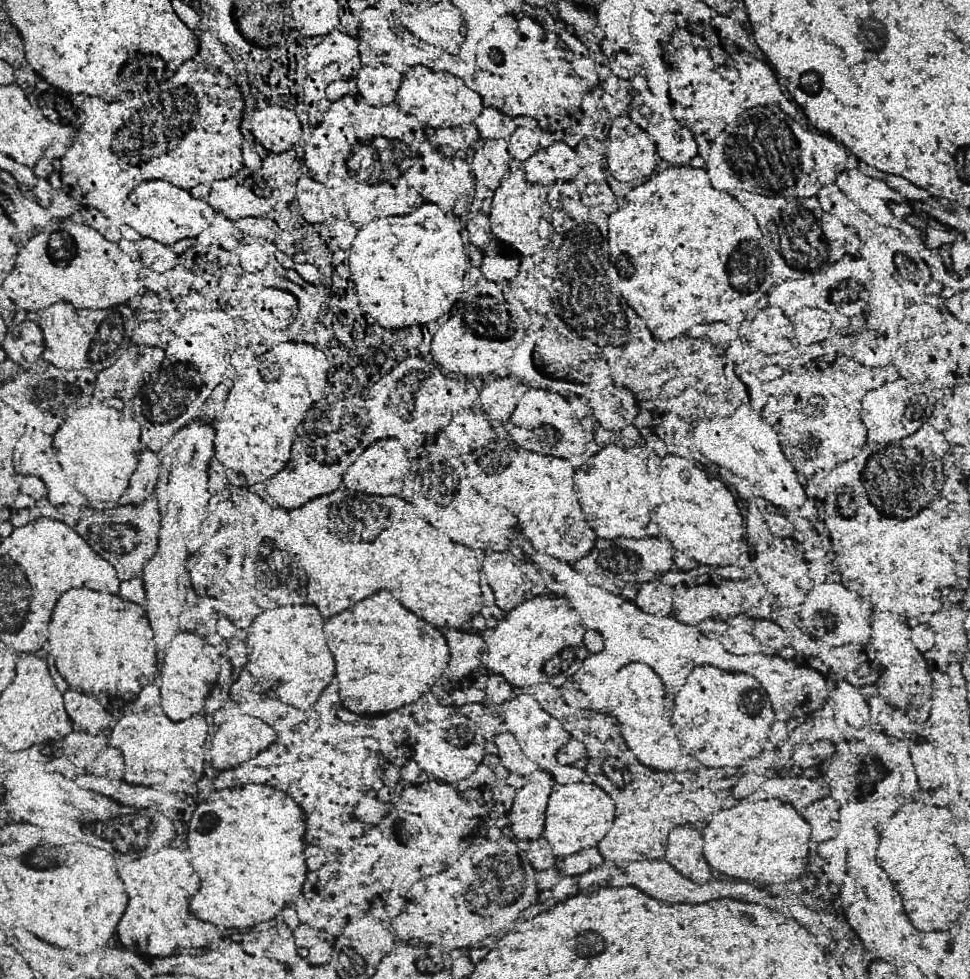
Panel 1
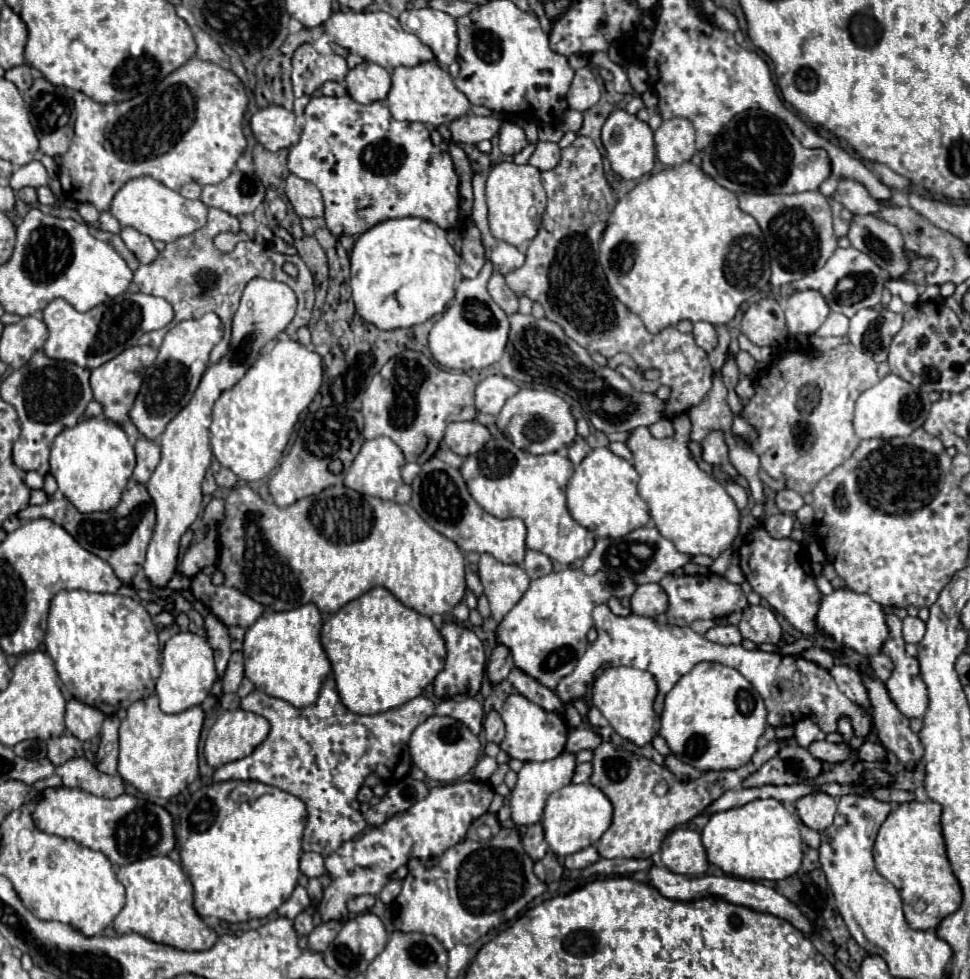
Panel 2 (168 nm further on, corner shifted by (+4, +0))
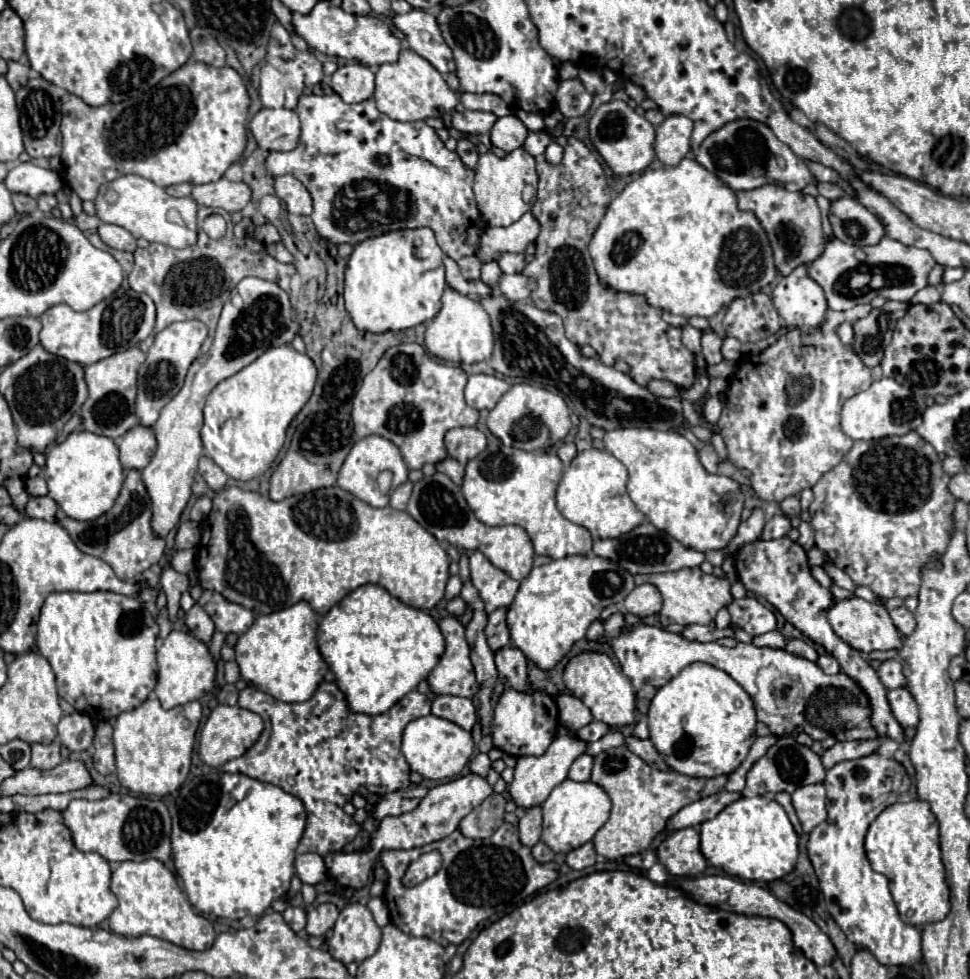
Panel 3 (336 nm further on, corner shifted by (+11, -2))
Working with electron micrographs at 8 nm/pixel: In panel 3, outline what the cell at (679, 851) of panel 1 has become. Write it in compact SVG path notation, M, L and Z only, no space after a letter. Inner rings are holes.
M694 827L672 833L658 845L658 861L666 865L672 875L696 877L706 869L706 859L700 851L700 835Z

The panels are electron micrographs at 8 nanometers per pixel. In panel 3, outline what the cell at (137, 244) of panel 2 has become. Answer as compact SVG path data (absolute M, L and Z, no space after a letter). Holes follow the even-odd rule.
M102 223L98 227L98 235L100 239L112 247L112 249L120 249L120 251L134 251L136 249L136 239L124 229L124 227L118 227L118 225L110 225L110 223Z

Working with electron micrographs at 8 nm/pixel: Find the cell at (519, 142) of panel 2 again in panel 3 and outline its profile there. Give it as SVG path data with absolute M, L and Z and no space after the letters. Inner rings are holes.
M516 115L500 117L500 119L494 123L494 127L490 129L492 145L504 149L506 153L510 153L510 151L522 147L526 135L528 135L528 129L524 127L524 123L522 123Z

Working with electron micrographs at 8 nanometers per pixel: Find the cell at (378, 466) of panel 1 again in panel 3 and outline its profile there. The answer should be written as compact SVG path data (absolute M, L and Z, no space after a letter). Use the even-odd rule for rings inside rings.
M368 435L364 439L360 439L358 443L354 443L352 451L348 453L346 461L342 463L342 469L338 473L338 487L342 487L344 491L352 493L354 497L358 497L360 501L364 501L372 507L386 507L388 505L388 495L382 495L378 491L378 483L376 483L376 477L378 477L380 471L390 471L394 475L392 487L398 487L398 485L408 481L408 467L404 463L404 457L402 457L400 449L392 441L388 441L386 437Z

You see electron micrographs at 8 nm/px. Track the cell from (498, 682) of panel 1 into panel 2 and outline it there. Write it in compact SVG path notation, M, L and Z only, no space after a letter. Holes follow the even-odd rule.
M497 645L489 657L489 663L487 663L487 677L493 685L501 683L503 679L507 679L509 671L513 669L513 659L509 655L509 651L503 647L503 645Z

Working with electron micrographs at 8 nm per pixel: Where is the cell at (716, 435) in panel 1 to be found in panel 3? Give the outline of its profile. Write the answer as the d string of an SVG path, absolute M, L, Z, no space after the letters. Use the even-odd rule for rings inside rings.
M796 497L784 499L784 501L780 503L780 507L782 507L784 515L788 515L788 517L798 517L798 515L800 515L800 503L798 503Z

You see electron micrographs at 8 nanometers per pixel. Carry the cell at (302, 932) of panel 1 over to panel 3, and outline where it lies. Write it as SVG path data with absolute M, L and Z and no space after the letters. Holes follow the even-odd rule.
M288 905L286 911L282 913L284 921L298 933L306 927L306 911L302 907L294 907L294 905Z

